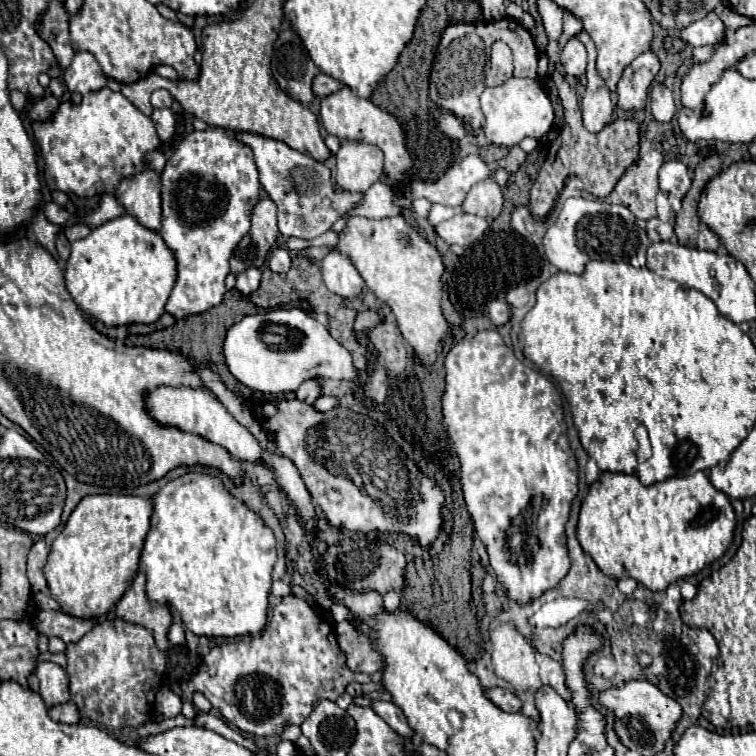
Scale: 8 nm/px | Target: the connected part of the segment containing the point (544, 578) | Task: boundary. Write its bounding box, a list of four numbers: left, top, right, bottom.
[442,330,578,604]

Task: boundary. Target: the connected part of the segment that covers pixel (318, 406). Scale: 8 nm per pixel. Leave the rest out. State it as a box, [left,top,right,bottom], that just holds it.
[312,396,338,412]

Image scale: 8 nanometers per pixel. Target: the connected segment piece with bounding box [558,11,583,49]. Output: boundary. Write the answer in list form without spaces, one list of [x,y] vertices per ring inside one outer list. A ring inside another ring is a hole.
[[[565,11],[563,17],[563,33],[558,40],[559,47],[564,48],[568,40],[574,37],[578,32],[583,30],[582,22],[578,20],[572,13]]]

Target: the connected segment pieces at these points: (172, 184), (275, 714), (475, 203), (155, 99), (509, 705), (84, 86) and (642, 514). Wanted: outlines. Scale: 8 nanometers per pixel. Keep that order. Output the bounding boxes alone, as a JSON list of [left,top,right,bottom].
[[160,128,260,318],[192,596,371,736],[464,176,502,220],[150,90,172,108],[486,688,522,712],[64,52,106,94],[578,472,736,590]]

